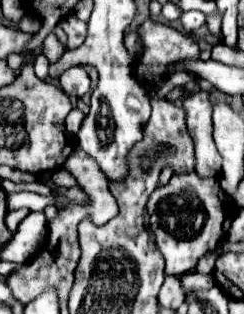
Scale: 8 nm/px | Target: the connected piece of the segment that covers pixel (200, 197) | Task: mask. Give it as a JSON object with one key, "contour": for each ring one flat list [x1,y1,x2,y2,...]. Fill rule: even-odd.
{"contour":[[197,172,173,174,167,186,159,186,147,204,149,226,155,234,157,246,167,262,165,274,180,277,192,271,201,257,215,250,225,240,227,202,221,202,221,186,217,178,199,178]]}

